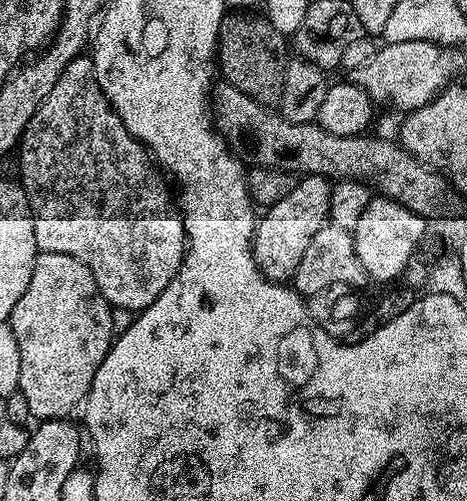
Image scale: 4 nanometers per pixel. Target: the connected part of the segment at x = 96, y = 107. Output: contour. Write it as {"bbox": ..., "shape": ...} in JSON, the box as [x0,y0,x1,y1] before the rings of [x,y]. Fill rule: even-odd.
{"bbox":[16,55,186,311],"shape":[[[83,55],[72,59],[72,63],[68,63],[68,67],[64,67],[60,79],[56,79],[56,87],[52,87],[52,91],[48,91],[48,95],[32,115],[28,127],[22,132],[22,139],[16,146],[17,153],[18,169],[22,172],[20,184],[26,195],[26,204],[30,206],[30,214],[34,217],[34,230],[39,250],[43,253],[72,255],[76,259],[80,259],[80,263],[84,263],[84,267],[88,267],[88,271],[92,271],[92,279],[96,279],[96,287],[100,287],[104,299],[110,302],[115,310],[141,311],[149,307],[158,298],[160,291],[164,291],[164,287],[168,287],[168,283],[172,283],[176,271],[182,265],[182,256],[186,253],[186,229],[182,225],[179,210],[175,206],[174,209],[170,206],[170,197],[166,194],[161,179],[154,174],[156,165],[151,154],[137,137],[133,137],[126,130],[124,123],[118,118],[116,111],[110,106],[110,102],[106,100],[102,89],[96,83],[94,67],[90,63],[89,56]]]}

